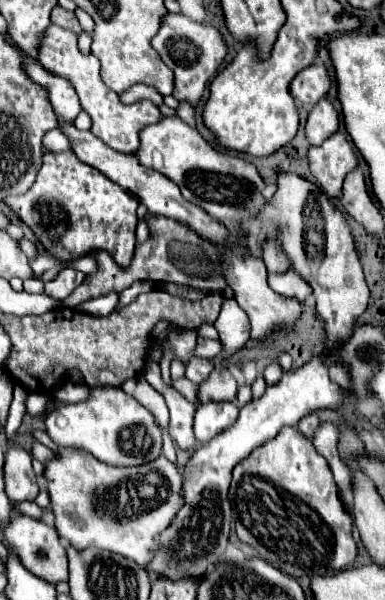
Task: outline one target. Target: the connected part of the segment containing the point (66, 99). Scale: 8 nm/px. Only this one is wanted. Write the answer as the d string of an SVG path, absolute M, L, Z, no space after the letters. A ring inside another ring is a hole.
M24 58L24 66L26 66L26 72L32 76L32 80L36 80L38 84L42 84L48 90L50 102L52 102L54 112L58 116L58 124L62 124L62 126L66 122L70 124L78 116L78 112L82 110L78 96L76 96L74 88L70 86L70 82L44 72L42 66L38 62L34 62L32 58Z

